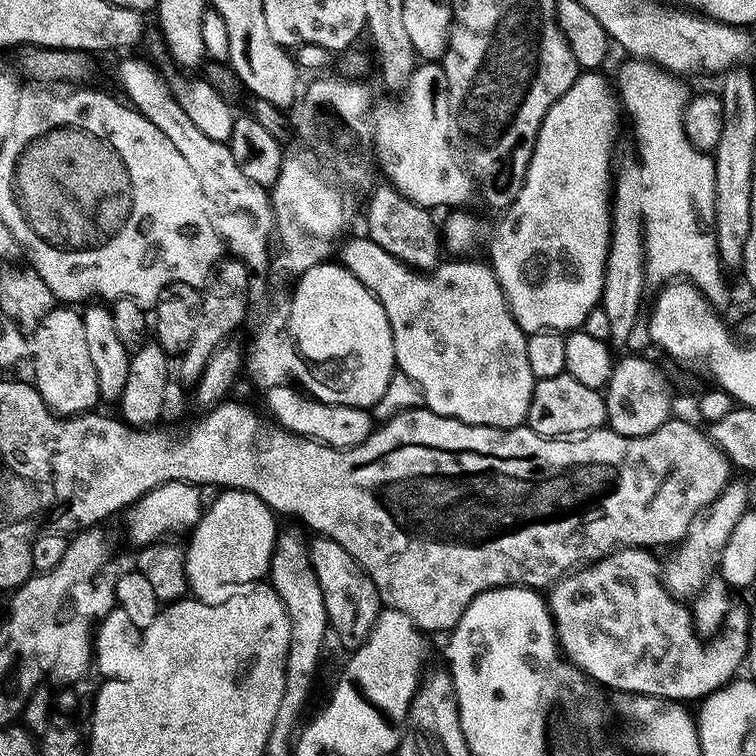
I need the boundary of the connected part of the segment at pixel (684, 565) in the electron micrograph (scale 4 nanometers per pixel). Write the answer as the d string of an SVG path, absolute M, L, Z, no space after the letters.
M737 482L729 483L724 492L713 504L703 509L704 516L697 515L687 525L680 549L673 560L664 560L662 564L662 579L664 587L677 598L695 597L709 583L708 571L713 571L714 561L719 557L730 538L731 530L737 525L744 512L749 511L748 492Z

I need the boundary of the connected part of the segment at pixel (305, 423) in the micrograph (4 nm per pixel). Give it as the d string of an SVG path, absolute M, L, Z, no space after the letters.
M287 383L269 387L266 392L268 397L264 400L265 406L268 407L267 415L287 432L308 436L311 440L320 440L331 448L353 448L370 438L374 430L374 416L369 409L345 404L327 404L295 387L288 387Z

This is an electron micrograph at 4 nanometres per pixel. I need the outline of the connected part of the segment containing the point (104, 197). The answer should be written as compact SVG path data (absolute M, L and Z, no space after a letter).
M52 132L38 140L26 158L12 168L10 174L12 204L20 212L20 220L26 220L30 234L38 238L48 250L64 254L82 254L90 244L104 246L106 236L114 238L114 230L124 228L124 216L130 198L130 166L123 158L116 157L106 146L76 132Z

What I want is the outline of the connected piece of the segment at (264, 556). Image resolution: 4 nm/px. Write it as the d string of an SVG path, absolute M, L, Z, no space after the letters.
M230 488L219 493L220 497L213 502L212 505L207 505L206 511L201 515L195 527L191 529L188 544L186 543L186 551L184 554L184 565L186 566L186 574L188 575L188 590L195 599L206 602L207 604L221 604L230 599L228 592L231 588L240 588L236 590L244 590L249 586L255 585L257 582L263 581L269 575L272 567L272 552L276 549L276 538L278 535L278 527L276 528L277 517L274 515L271 508L266 502L262 502L262 498L255 496L253 492L244 492L241 488Z

